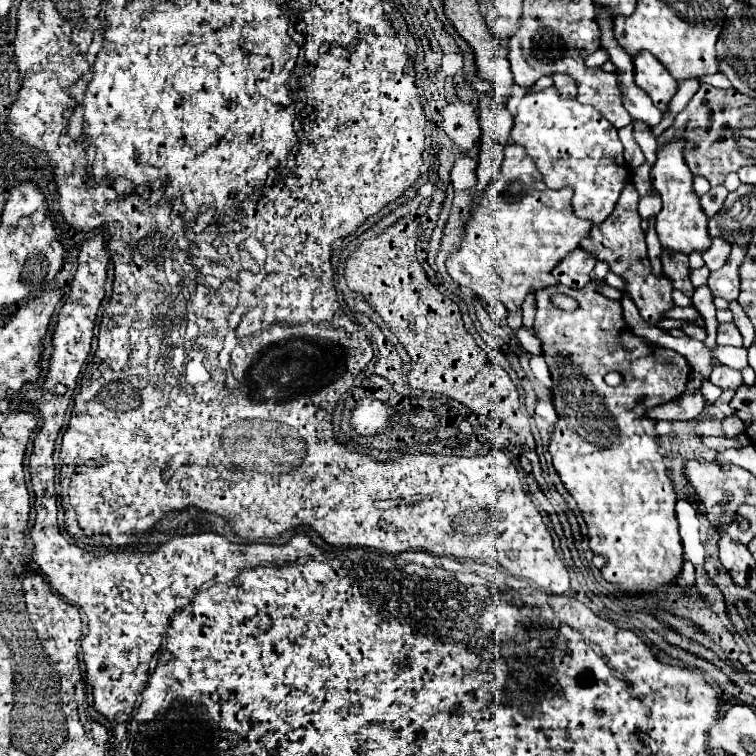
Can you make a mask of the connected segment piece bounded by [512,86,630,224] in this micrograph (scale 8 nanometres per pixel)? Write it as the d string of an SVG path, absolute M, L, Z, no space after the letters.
M554 86L528 92L518 104L512 140L526 148L526 154L534 160L548 188L572 186L572 206L578 216L590 218L592 224L600 224L614 210L630 170L628 166L624 168L626 162L616 128L592 106L584 106L576 98L564 100Z

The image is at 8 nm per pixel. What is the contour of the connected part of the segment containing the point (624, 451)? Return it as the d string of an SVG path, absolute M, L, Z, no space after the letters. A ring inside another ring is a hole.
M592 280L580 290L556 284L536 292L538 310L534 330L542 342L542 354L552 376L552 400L558 412L558 422L552 432L548 452L556 472L560 474L560 480L578 502L578 508L588 524L592 552L596 556L606 556L606 564L600 568L602 576L608 582L624 586L626 592L650 592L652 588L676 578L684 562L684 552L676 520L676 492L672 488L664 456L658 452L660 444L656 434L656 420L648 418L646 412L648 408L670 402L672 398L684 394L692 368L682 354L650 346L640 336L636 336L624 320L620 302L600 294L596 284L598 282ZM554 292L576 298L580 308L576 312L562 312L554 308L550 304L550 296ZM612 370L624 376L624 384L618 388L610 388L604 382L604 376ZM642 396L646 398L644 408L642 404L636 404L636 400Z

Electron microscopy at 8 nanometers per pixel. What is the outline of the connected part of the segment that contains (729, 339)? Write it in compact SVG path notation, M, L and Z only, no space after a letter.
M734 322L718 324L718 344L730 344L730 346L742 346L742 334L736 328Z

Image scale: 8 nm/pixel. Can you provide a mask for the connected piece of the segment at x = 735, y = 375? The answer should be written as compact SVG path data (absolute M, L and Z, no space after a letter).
M718 364L718 366L714 366L714 370L710 374L710 380L724 390L736 390L742 384L742 374L740 374L740 370Z

